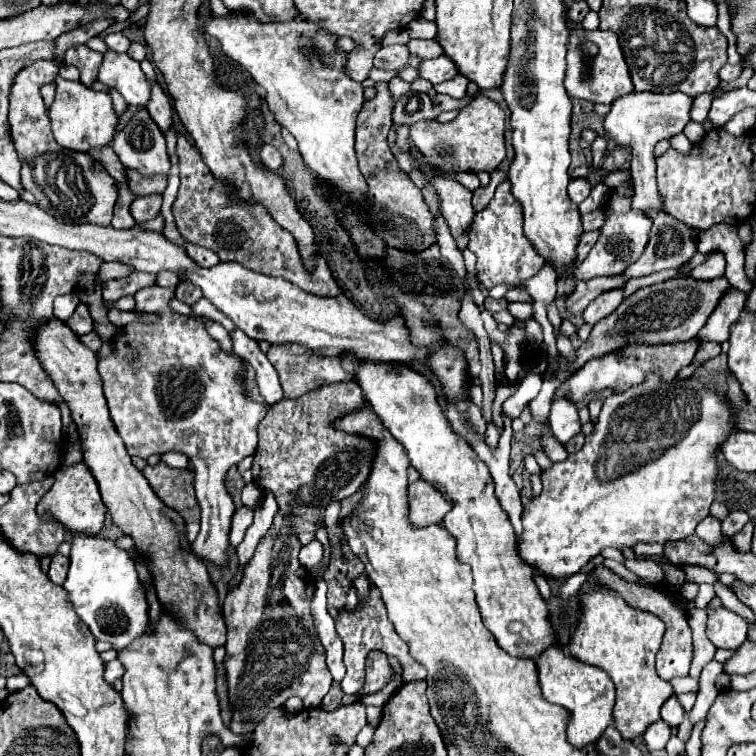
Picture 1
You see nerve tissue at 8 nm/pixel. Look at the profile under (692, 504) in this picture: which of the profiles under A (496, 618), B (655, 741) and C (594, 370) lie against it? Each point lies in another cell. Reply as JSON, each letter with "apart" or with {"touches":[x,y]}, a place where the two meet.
{"A":{"touches":[520,558]},"B":"apart","C":{"touches":[644,378]}}

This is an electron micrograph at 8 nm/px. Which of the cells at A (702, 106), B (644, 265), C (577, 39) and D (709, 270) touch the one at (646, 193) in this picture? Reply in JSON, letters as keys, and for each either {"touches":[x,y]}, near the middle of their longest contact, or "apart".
{"A":{"touches":[690,109]},"B":{"touches":[652,207]},"C":{"touches":[621,97]},"D":"apart"}

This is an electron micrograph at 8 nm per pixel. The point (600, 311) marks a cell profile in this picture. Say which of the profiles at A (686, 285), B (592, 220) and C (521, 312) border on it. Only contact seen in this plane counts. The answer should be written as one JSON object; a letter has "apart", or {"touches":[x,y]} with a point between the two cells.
{"A":{"touches":[610,314]},"B":"apart","C":"apart"}

